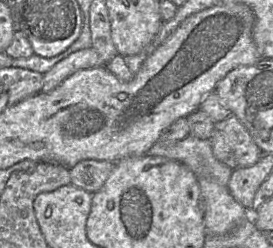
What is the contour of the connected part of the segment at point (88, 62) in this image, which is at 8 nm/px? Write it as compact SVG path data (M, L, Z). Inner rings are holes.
M93 47L75 51L44 74L41 92L55 89L66 78L79 70L99 66L106 66L106 63Z

